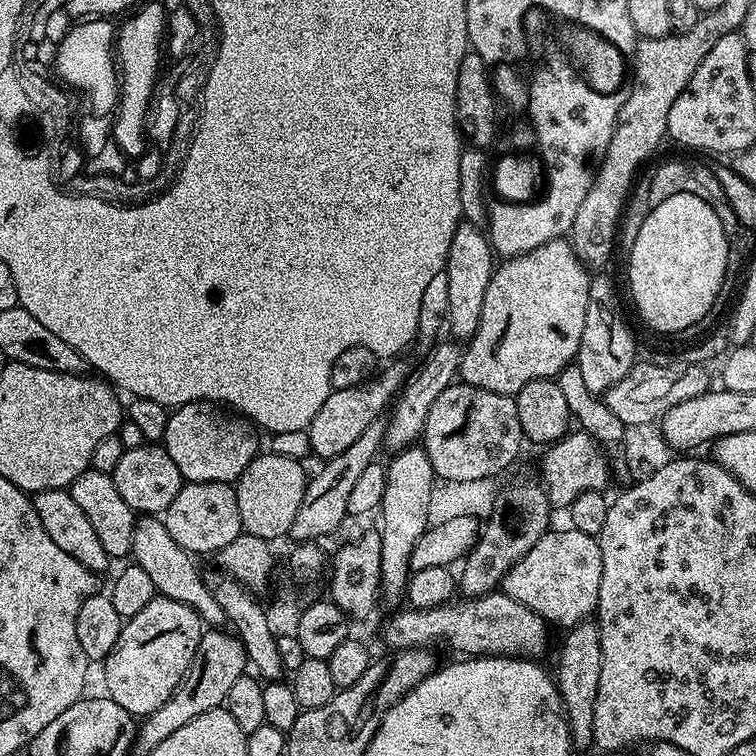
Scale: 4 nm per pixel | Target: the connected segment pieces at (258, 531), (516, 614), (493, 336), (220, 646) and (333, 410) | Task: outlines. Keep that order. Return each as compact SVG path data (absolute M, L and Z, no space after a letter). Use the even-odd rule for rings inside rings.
M264 454L255 456L250 466L246 466L246 470L234 484L241 529L247 535L257 536L269 542L276 542L279 536L287 537L294 526L294 514L298 514L298 506L302 506L302 494L308 481L309 477L304 476L303 466L292 456L264 456Z
M502 590L487 592L486 595L479 596L477 598L456 598L451 602L439 604L434 608L425 609L408 606L405 607L405 609L405 612L394 615L386 624L386 628L384 630L384 640L389 644L389 649L401 650L404 648L429 648L436 645L436 642L444 641L448 642L449 646L452 647L454 651L460 652L456 654L463 654L468 658L475 658L478 656L514 656L517 658L540 658L540 655L542 655L544 652L544 647L546 647L548 644L548 631L550 631L550 628L545 620L542 619L542 617L538 614L534 614L534 610L530 610L526 606L522 606L522 602L514 602L514 598L510 598Z
M564 238L546 242L529 252L521 252L501 264L504 265L493 271L490 286L486 286L482 318L478 322L478 330L463 349L458 376L463 383L475 388L515 396L526 382L559 377L560 371L575 361L582 342L582 326L586 326L590 272L576 257L571 243Z
M228 630L205 631L198 642L196 657L190 662L174 694L170 694L170 698L166 698L166 702L162 702L162 706L158 706L158 710L154 710L139 725L135 747L141 748L144 754L151 753L152 748L158 746L158 742L164 741L169 734L174 734L174 730L186 726L190 718L198 718L198 714L206 714L206 710L221 707L228 699L230 686L234 686L234 682L238 682L238 678L245 675L248 667L248 655L239 636Z
M396 360L388 368L384 367L371 379L364 381L358 386L346 387L343 390L333 389L322 404L318 414L312 419L306 430L306 437L310 442L313 452L325 460L336 457L346 450L366 430L367 426L381 419L382 413L389 409L402 390L408 378L405 366Z

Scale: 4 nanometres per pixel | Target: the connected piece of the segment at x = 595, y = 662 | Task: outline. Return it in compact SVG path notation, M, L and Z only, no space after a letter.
M591 619L567 629L560 644L560 657L554 667L554 679L560 687L560 702L564 717L568 719L568 729L573 745L577 749L593 747L592 723L594 722L594 702L598 694L598 678L602 674L602 638L600 625Z

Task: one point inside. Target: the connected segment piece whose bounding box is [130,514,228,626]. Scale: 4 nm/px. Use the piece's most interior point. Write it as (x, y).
(170, 566)

